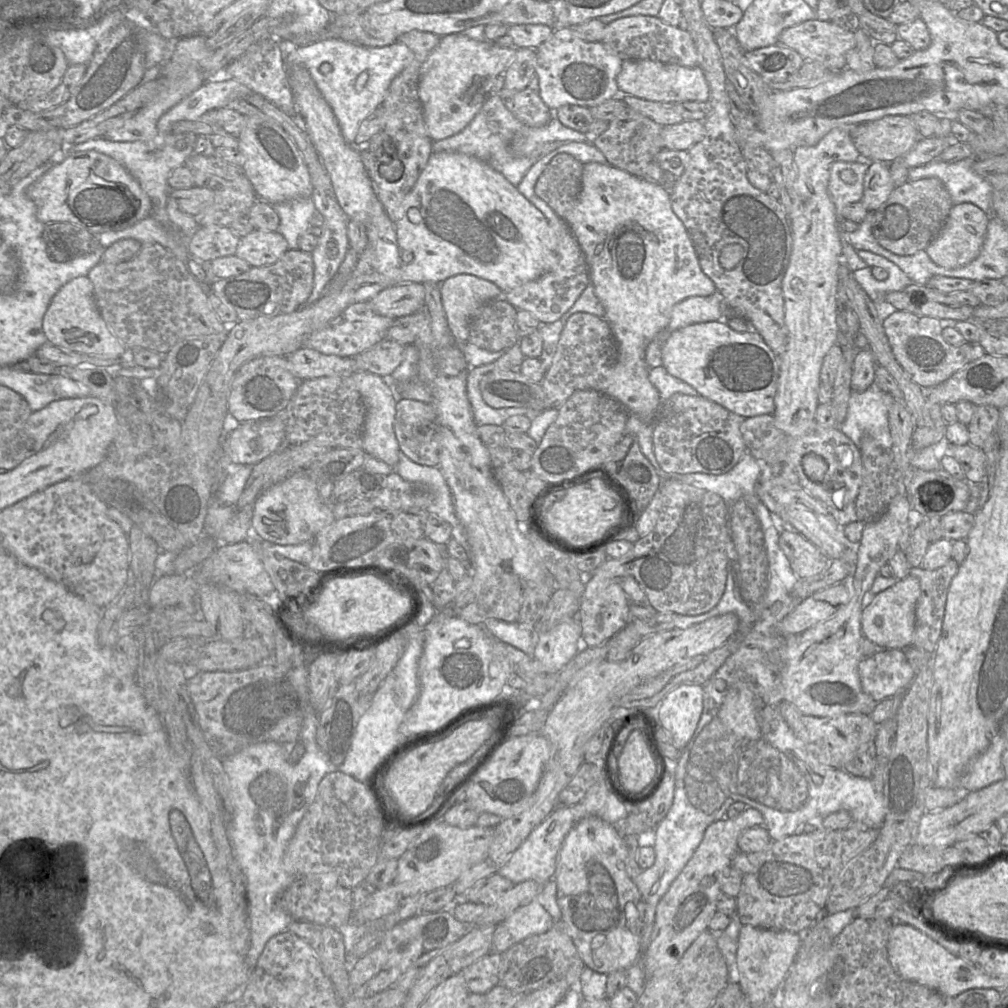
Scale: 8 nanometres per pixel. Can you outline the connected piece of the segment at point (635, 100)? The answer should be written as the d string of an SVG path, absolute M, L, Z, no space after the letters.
M624 95L627 107L652 119L661 126L678 124L684 121L680 113L680 105L675 102L655 102L633 95Z

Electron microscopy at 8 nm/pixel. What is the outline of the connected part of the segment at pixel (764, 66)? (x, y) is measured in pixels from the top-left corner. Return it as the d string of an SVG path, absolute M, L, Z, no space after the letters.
M779 43L745 52L744 57L748 66L767 83L785 81L805 62L795 50Z

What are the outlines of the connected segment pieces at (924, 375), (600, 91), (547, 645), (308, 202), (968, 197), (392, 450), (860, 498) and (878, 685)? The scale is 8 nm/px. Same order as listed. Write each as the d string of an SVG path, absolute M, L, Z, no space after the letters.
M893 311L885 316L883 327L896 360L925 391L943 383L972 362L972 344L966 342L955 347L946 342L942 335L944 323L937 318Z
M572 27L554 30L553 34L536 49L536 75L539 79L540 97L549 109L556 111L565 105L593 107L618 95L616 77L622 62L602 42L587 42L575 35Z
M572 617L569 620L556 625L550 631L538 637L538 643L534 649L533 658L541 663L548 674L557 674L576 655L577 640L582 635L579 622Z
M312 198L289 200L271 204L280 218L276 230L284 236L289 249L299 249L299 237L310 229L310 219L316 212Z
M974 155L954 163L935 159L928 164L910 168L908 181L938 178L947 188L954 205L973 203L988 216L994 216L993 187L988 179L973 171L972 166L976 159Z
M356 371L351 376L367 407L363 450L369 456L385 462L395 470L400 449L394 432L396 403L398 401L398 396L394 393L394 385L389 378L383 378L366 371Z
M864 435L860 452L863 463L863 482L855 500L858 520L864 523L874 522L888 509L889 504L899 494L904 494L904 473L894 461L891 451L886 451L870 436Z
M888 649L865 656L858 665L863 691L875 702L901 697L915 671L902 649Z

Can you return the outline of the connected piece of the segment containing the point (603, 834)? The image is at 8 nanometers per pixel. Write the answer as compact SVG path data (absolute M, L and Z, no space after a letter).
M597 816L585 817L566 835L557 856L553 878L557 886L557 903L567 933L572 938L586 967L603 974L626 971L642 958L641 939L645 904L641 893L626 870L626 849L613 824Z

